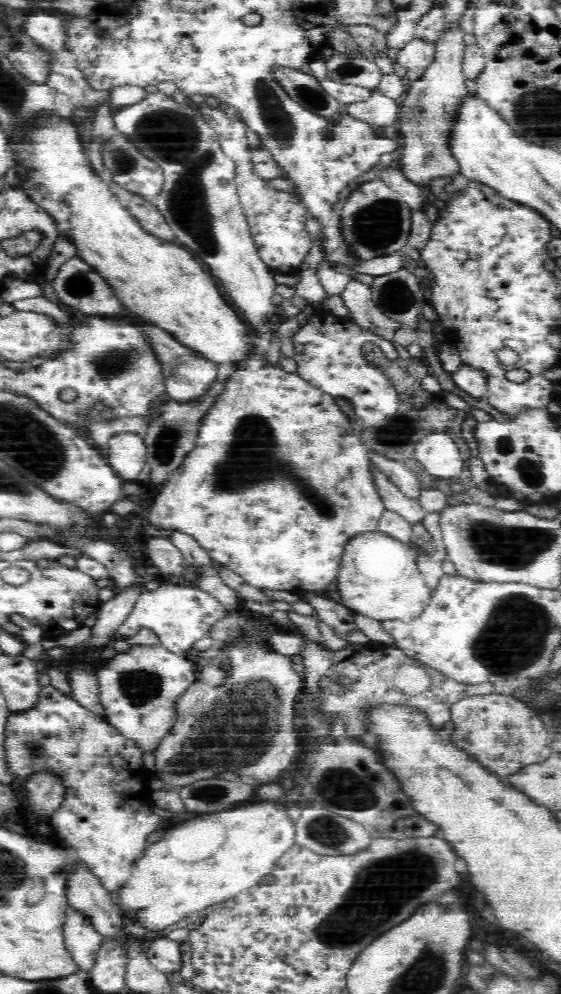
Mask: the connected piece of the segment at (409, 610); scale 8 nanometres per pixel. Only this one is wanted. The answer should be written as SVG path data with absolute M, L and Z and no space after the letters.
M377 531L352 540L337 576L342 605L346 604L354 614L364 614L379 621L401 619L414 622L419 616L424 616L434 594L428 590L424 576L416 568L417 558L410 545Z

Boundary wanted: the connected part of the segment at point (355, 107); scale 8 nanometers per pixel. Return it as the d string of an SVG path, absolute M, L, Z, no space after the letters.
M377 90L366 100L343 106L343 111L356 118L367 120L381 129L384 126L395 126L398 110L398 104L394 99L384 96Z

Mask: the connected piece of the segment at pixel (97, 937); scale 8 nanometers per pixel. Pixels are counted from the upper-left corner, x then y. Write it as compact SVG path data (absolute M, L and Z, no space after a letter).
M70 905L65 913L63 932L67 948L79 964L79 970L92 968L104 937L96 930L91 918Z

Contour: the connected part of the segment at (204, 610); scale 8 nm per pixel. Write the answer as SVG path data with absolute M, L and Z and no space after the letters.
M163 578L161 585L155 590L145 589L140 592L140 596L138 596L138 600L136 600L136 604L134 604L128 618L118 628L117 637L132 638L138 632L140 626L147 626L158 633L162 641L162 647L178 656L184 657L188 650L194 648L194 644L198 640L208 636L231 613L232 611L226 608L212 593L206 592L199 585L193 582L176 582Z

